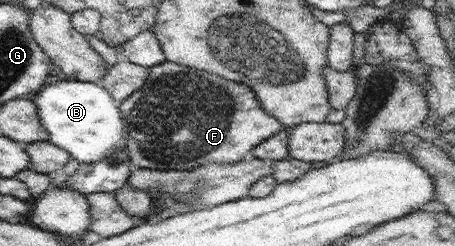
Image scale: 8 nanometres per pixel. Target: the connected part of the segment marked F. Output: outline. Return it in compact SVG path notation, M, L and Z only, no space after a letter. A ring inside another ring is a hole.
M167 60L150 67L146 82L122 101L120 108L127 124L125 148L130 160L139 167L158 171L237 163L284 128L262 108L247 84Z

